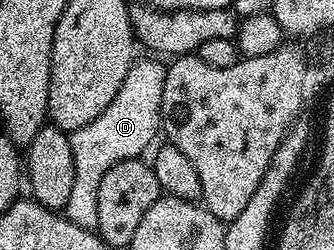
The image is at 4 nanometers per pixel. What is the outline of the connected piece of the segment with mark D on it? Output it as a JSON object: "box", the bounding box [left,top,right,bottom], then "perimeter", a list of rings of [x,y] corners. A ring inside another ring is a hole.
{"box":[63,60,166,230],"perimeter":[[[136,60],[129,75],[125,75],[125,83],[121,83],[121,91],[117,91],[113,103],[109,103],[109,107],[105,107],[97,119],[70,134],[75,173],[69,203],[63,213],[71,222],[94,230],[97,227],[97,187],[105,171],[122,161],[142,158],[143,152],[152,148],[151,140],[155,132],[158,134],[161,129],[166,74],[164,62]]]}

